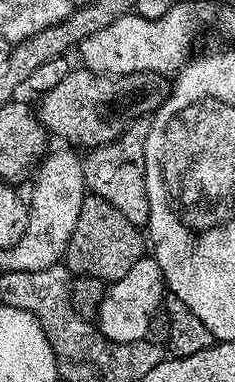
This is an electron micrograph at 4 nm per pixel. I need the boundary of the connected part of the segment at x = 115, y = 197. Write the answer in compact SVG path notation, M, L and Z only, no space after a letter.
M137 118L115 142L107 146L96 146L85 155L82 171L86 173L89 193L98 194L112 208L128 216L132 224L142 228L150 221L148 192L146 191L146 169L144 168L144 140L148 136L150 118Z

